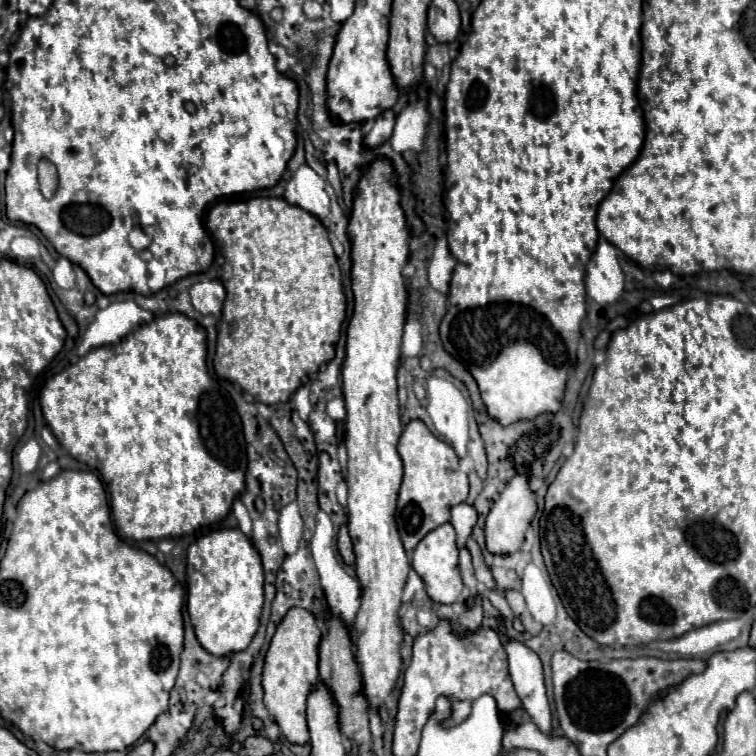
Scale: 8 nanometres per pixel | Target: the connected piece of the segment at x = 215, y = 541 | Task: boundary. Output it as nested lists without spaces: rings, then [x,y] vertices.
[[[239,528],[211,530],[187,548],[187,612],[207,652],[227,656],[249,646],[261,620],[263,582],[261,556]]]

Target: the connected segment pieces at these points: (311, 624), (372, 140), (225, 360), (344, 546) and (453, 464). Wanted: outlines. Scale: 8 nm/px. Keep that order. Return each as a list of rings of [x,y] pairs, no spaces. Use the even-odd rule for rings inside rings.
[[[291,608],[287,616],[279,622],[277,632],[265,656],[263,678],[261,678],[261,686],[265,692],[263,704],[269,710],[269,714],[275,718],[283,736],[293,744],[305,744],[309,740],[307,722],[305,722],[305,700],[319,680],[319,672],[317,672],[319,642],[321,642],[321,630],[315,622],[315,616],[305,608]]]
[[[385,110],[365,132],[363,136],[363,146],[367,150],[375,150],[379,148],[383,142],[387,142],[393,134],[393,126],[395,126],[395,116],[391,110]]]
[[[253,193],[247,200],[215,202],[207,214],[207,230],[215,236],[217,242],[223,244],[225,260],[227,260],[223,266],[223,274],[221,274],[221,282],[227,290],[227,298],[225,298],[223,314],[221,314],[221,338],[223,338],[223,342],[219,342],[219,348],[217,348],[215,358],[213,358],[213,366],[215,366],[217,376],[221,376],[229,382],[237,382],[257,402],[263,402],[267,406],[275,406],[279,402],[287,402],[299,386],[303,386],[305,382],[309,382],[313,378],[313,374],[319,370],[321,364],[333,360],[335,344],[339,340],[341,322],[345,320],[345,294],[343,294],[343,286],[341,286],[341,270],[339,270],[339,264],[337,264],[337,258],[333,254],[331,240],[329,240],[329,230],[323,226],[323,222],[317,216],[309,214],[307,210],[295,208],[293,204],[287,204],[287,200],[283,200],[283,196],[256,197]]]
[[[343,524],[339,528],[339,534],[337,534],[337,550],[343,558],[345,564],[353,566],[355,564],[355,554],[353,554],[353,544],[351,544],[351,538],[349,538],[349,532],[347,532],[347,526]]]
[[[411,420],[399,440],[399,454],[405,466],[403,484],[397,500],[397,526],[407,552],[411,552],[427,532],[449,522],[449,512],[455,504],[465,502],[469,492],[467,474],[459,468],[455,450],[439,440],[421,420]]]

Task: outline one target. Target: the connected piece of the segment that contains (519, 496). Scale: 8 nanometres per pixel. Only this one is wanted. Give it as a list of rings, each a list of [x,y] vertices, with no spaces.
[[[515,476],[507,484],[507,488],[501,492],[501,496],[495,502],[495,506],[491,508],[491,512],[487,514],[487,522],[485,522],[485,546],[487,546],[487,550],[491,554],[499,554],[499,556],[517,552],[523,544],[525,530],[527,530],[535,510],[537,510],[535,494],[529,490],[527,476]]]

